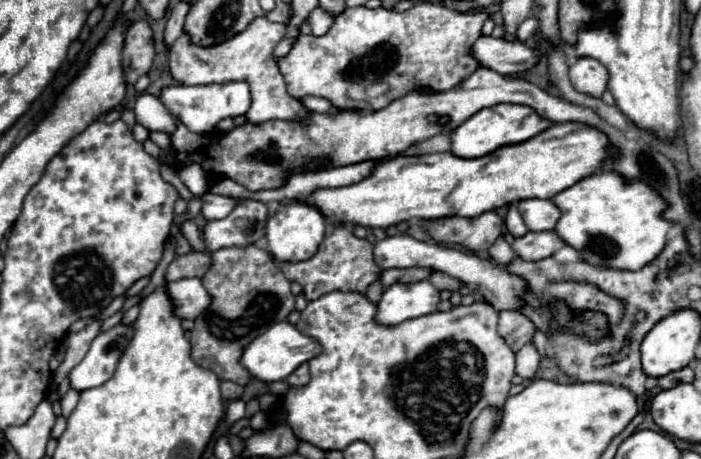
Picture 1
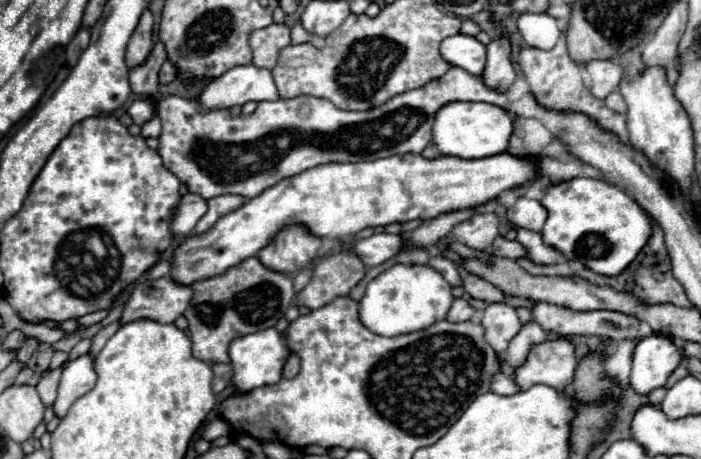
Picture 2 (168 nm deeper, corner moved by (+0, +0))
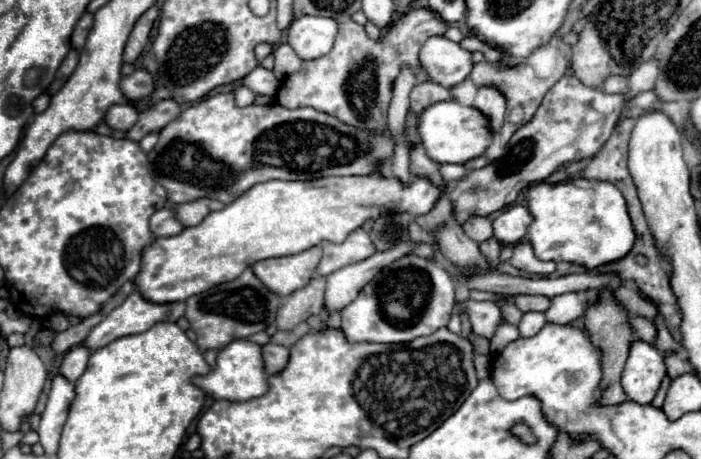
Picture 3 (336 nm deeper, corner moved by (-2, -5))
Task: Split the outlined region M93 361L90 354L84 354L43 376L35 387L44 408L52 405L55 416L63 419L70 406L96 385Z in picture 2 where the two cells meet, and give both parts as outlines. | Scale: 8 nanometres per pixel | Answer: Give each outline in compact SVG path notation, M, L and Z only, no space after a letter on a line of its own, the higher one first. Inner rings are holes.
M84 354L70 362L66 362L61 368L60 382L57 396L52 407L59 419L63 419L70 406L86 395L96 385L97 376L93 368L94 358L90 354Z
M61 368L50 370L43 376L36 385L36 392L39 393L40 400L44 408L53 405L57 396L58 384L60 382Z

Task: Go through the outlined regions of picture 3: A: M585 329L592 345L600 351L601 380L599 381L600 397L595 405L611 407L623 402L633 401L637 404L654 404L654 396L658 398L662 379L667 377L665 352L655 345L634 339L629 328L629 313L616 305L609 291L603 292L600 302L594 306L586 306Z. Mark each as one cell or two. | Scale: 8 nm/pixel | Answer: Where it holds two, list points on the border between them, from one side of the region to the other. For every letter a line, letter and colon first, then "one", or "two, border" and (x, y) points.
A: two, border (634, 339), (628, 348), (628, 355), (620, 378), (621, 388), (629, 400)

